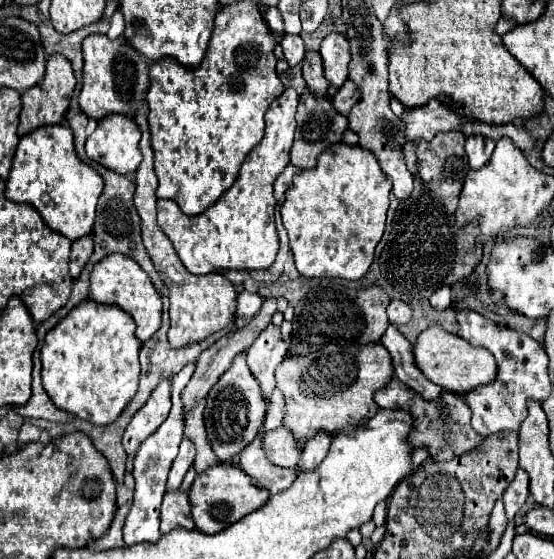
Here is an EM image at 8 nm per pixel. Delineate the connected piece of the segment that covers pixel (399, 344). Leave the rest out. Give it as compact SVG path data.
M389 325L387 327L381 343L391 353L393 367L395 367L395 375L403 383L407 383L409 387L417 389L425 399L431 399L431 401L441 395L441 387L439 385L433 385L425 375L421 375L419 367L415 365L413 345L397 331L395 325Z

